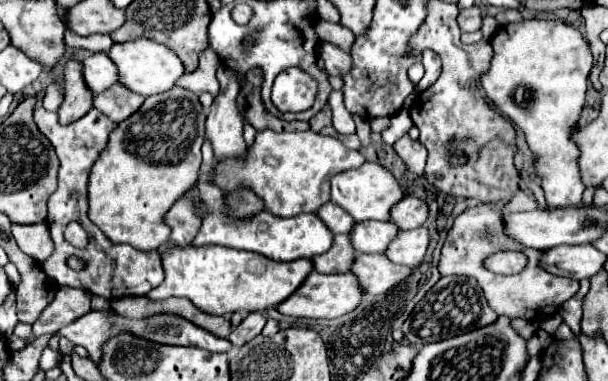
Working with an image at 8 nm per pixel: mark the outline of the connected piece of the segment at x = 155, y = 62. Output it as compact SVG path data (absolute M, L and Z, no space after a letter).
M146 39L114 43L112 49L108 51L108 57L114 61L114 65L118 69L118 83L126 85L130 91L144 95L144 97L172 89L176 79L184 73L180 59L168 47L158 45L154 41L146 41Z

